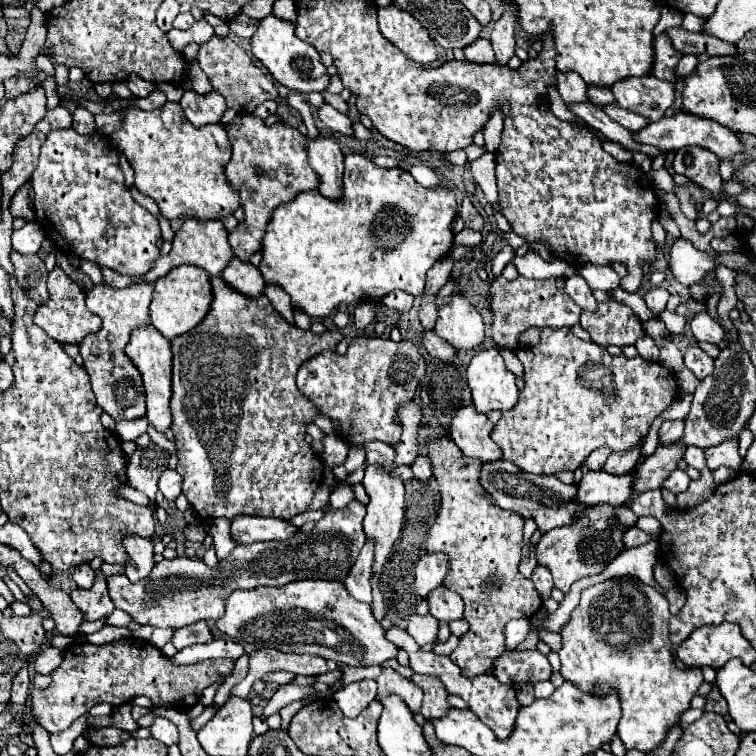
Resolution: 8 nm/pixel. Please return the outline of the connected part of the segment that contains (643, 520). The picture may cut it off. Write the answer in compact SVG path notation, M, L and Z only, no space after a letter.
M653 516L640 517L637 527L652 535L658 535L662 530L660 522Z

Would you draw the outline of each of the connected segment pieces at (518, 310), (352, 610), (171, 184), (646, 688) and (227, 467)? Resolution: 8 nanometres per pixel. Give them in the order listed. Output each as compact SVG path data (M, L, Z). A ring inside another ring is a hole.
M503 275L491 279L489 287L489 299L491 299L491 313L493 313L493 341L499 347L515 347L517 339L523 331L529 327L573 327L579 323L581 307L563 291L557 287L555 279L525 279L517 277L513 281L507 281Z
M295 581L281 587L257 587L251 591L233 591L227 599L225 615L215 623L217 629L231 639L241 639L241 645L247 653L269 647L277 651L293 653L311 653L321 655L323 659L333 659L343 665L365 667L381 665L387 659L397 657L397 649L391 641L385 639L385 629L373 617L371 607L353 599L345 585L339 581Z
M167 101L161 109L155 109L155 111L143 111L139 107L123 109L121 127L113 131L111 141L127 157L129 165L133 167L135 187L143 195L149 195L157 201L163 217L177 219L179 215L187 215L187 217L207 221L207 219L221 219L239 207L239 195L229 187L223 175L225 163L231 159L231 145L229 145L225 129L221 125L193 127L191 123L187 123L179 103Z
M615 577L615 579L603 581L603 583L597 583L597 585L589 587L589 589L585 589L585 591L581 593L579 605L577 605L577 607L573 609L573 613L571 613L569 623L567 623L567 625L563 627L563 631L561 631L561 649L559 649L561 669L559 669L559 673L563 675L565 681L577 685L577 687L579 687L581 691L585 691L585 693L593 693L593 695L597 695L597 697L607 697L609 693L617 693L617 695L619 695L621 709L623 709L623 717L621 717L621 721L619 721L617 735L619 735L619 739L623 741L625 749L637 749L637 751L641 751L641 753L649 753L649 751L657 749L657 747L665 741L665 735L669 733L669 729L675 727L675 725L679 725L679 717L689 709L691 699L695 697L699 685L703 683L703 673L701 673L699 667L691 667L691 669L677 669L677 667L675 667L673 657L671 657L673 645L671 645L671 641L669 641L669 617L671 617L671 613L669 613L669 603L667 603L667 599L665 599L661 593L657 593L655 589L643 585L643 583L637 581L637 579L631 579L631 577Z
M219 275L211 277L211 293L215 295L211 303L211 311L205 315L203 323L199 327L193 327L191 331L171 339L171 351L173 351L173 393L171 393L171 413L173 413L173 423L171 429L175 433L175 447L177 447L177 473L183 475L183 495L187 501L193 505L197 515L203 515L207 521L217 519L217 517L227 517L233 519L237 515L257 515L257 517L277 517L277 519L291 519L307 509L307 505L313 499L313 493L317 491L319 483L323 481L323 461L317 457L309 443L305 441L305 427L315 421L319 415L317 407L311 407L311 401L297 389L295 375L301 363L307 359L319 355L319 351L325 349L335 349L343 341L343 333L339 329L335 331L325 331L323 335L315 335L311 331L303 331L295 325L289 325L271 305L271 301L265 295L259 295L259 299L251 299L239 291L235 291L231 285L223 283Z

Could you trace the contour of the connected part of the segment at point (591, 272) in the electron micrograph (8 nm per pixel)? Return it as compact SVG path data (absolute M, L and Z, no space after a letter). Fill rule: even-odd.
M585 265L579 271L581 277L585 277L587 285L591 289L601 289L601 291L613 291L615 287L619 287L621 277L609 267L609 265Z

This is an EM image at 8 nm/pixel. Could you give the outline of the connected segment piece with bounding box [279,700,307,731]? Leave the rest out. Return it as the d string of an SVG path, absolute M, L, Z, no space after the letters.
M298 700L283 707L279 711L279 714L281 716L281 729L285 729L285 731L288 731L289 723L292 717L306 704L307 701Z

